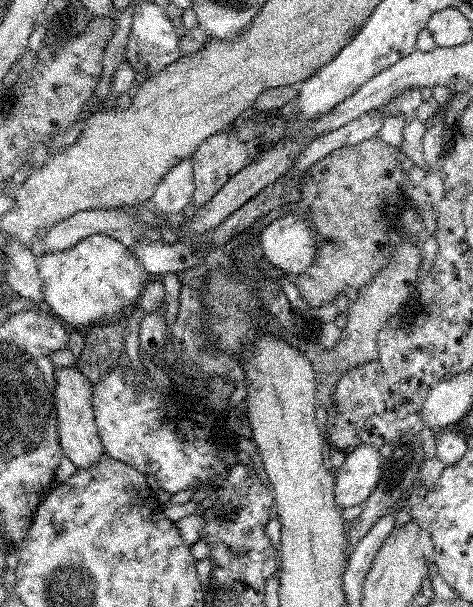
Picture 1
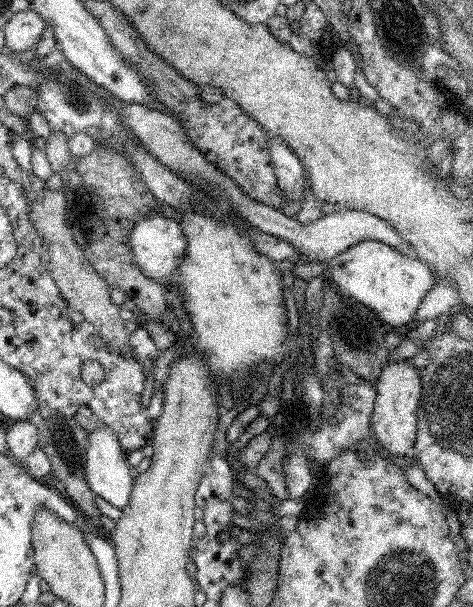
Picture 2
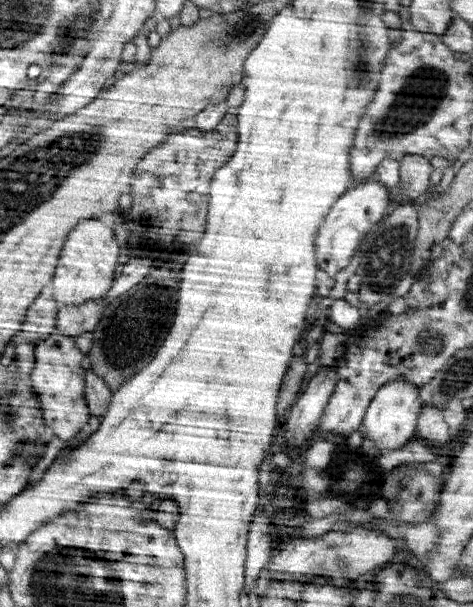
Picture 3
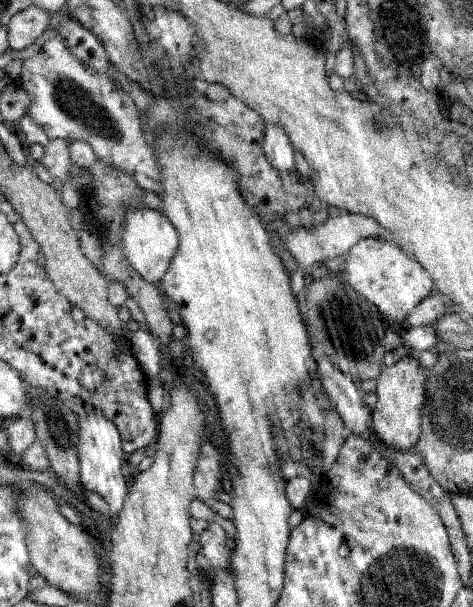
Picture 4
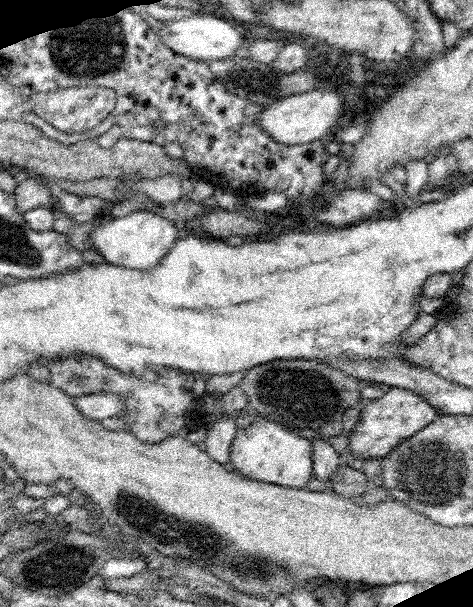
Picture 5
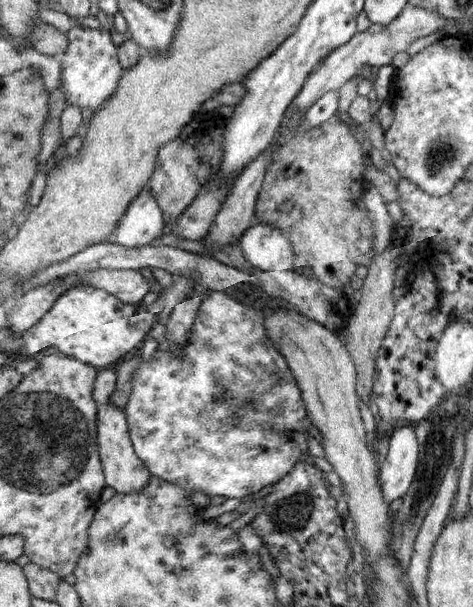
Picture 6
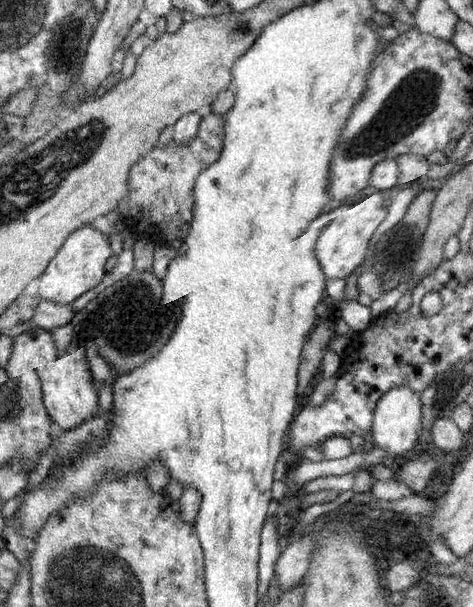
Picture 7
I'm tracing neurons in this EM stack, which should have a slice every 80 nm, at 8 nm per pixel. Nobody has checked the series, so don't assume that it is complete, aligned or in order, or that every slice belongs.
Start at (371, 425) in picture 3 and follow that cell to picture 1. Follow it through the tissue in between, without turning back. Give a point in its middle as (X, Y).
(358, 478)

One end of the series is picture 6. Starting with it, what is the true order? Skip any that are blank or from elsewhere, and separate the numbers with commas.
6, 1, 2, 4, 5, 7, 3

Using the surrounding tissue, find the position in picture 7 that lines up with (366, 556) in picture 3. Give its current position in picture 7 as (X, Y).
(390, 541)

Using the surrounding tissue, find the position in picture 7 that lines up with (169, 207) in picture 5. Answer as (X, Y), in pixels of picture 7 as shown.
(353, 284)

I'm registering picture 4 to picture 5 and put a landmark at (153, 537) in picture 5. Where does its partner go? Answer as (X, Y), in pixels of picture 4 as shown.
(419, 137)

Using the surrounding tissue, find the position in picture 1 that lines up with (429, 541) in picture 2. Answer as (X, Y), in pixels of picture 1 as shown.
(46, 551)

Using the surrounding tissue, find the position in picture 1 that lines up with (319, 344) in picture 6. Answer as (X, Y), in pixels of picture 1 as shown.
(281, 353)

